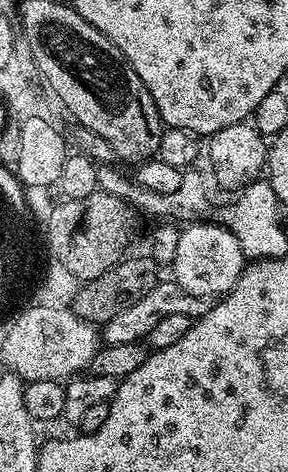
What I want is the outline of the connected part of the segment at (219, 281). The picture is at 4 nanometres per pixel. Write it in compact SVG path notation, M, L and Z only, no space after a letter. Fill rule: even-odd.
M191 223L180 232L177 239L175 261L169 266L173 279L189 295L218 299L231 288L245 268L245 258L241 251L241 243L218 223ZM187 229L187 230L186 230Z

